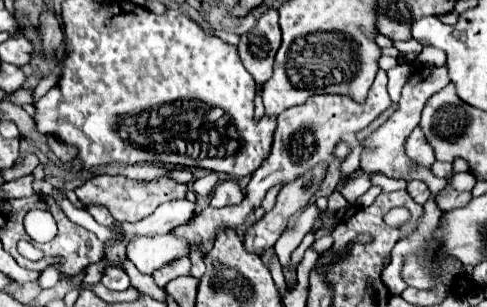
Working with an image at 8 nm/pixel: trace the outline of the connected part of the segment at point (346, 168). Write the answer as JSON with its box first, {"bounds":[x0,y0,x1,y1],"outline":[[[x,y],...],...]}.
{"bounds":[340,146,364,182],"outline":[[[356,146],[356,148],[350,152],[350,156],[342,160],[342,166],[340,166],[340,172],[342,172],[342,176],[340,176],[340,182],[342,182],[342,180],[346,180],[350,174],[354,174],[354,172],[358,170],[358,166],[360,166],[360,156],[362,156],[362,150],[364,150],[364,146]]]}

